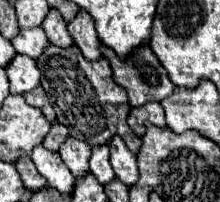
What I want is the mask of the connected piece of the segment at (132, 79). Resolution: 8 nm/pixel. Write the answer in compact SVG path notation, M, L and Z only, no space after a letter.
M102 45L102 55L110 61L114 81L126 89L132 107L140 107L150 101L162 101L176 89L148 45L136 49L128 59L120 59L112 49Z

